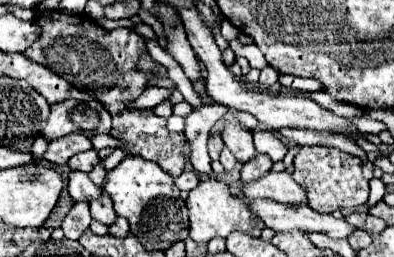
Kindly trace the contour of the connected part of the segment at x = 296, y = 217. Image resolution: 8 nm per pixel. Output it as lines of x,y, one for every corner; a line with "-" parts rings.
248,200
248,208
252,208
252,214
260,216
260,220
276,230
302,230
302,232
322,232
332,238
346,238
354,226
350,226
344,218
336,220
332,214
322,214
312,210
308,204
292,206
292,204
280,204
276,200

